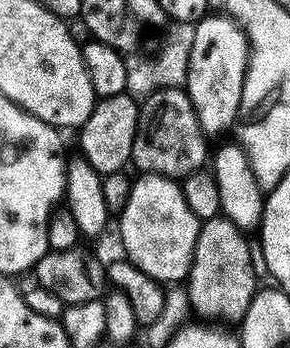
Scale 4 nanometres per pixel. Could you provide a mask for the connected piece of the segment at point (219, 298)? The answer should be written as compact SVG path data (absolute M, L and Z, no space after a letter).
M223 215L201 224L196 240L196 255L186 278L188 297L198 312L214 317L229 317L239 322L250 307L252 298L258 292L258 284L252 249L244 237L247 237L245 230Z

